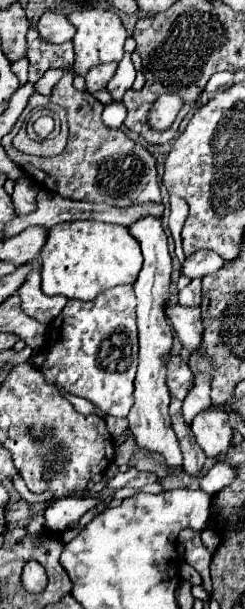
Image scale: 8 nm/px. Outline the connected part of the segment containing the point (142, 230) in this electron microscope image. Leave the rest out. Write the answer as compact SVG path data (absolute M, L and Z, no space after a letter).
M142 218L138 222L134 222L130 226L130 234L140 242L142 246L142 256L144 256L144 264L142 264L142 270L134 282L134 292L136 292L136 298L138 298L138 344L140 344L140 356L138 356L138 374L136 374L136 380L134 380L134 406L128 414L128 422L130 422L130 430L134 432L136 436L136 442L140 448L146 448L150 452L158 452L164 460L166 460L166 466L170 468L180 468L182 466L182 452L180 452L180 446L178 446L178 438L172 430L172 424L170 424L170 414L168 414L168 406L170 406L170 392L166 388L166 364L164 364L164 356L170 354L170 348L172 348L172 328L168 324L168 318L164 316L164 304L168 300L168 288L170 288L170 272L172 272L172 264L170 264L170 256L168 256L168 238L162 230L162 222L158 218Z

